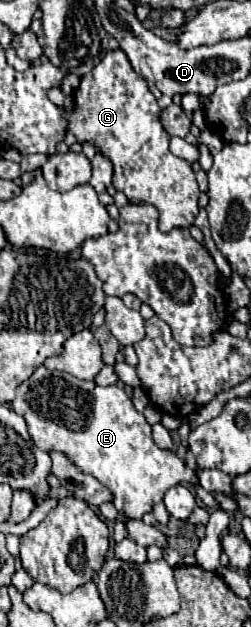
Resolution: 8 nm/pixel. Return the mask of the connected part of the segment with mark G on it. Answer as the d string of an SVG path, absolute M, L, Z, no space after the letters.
M121 49L109 51L93 71L81 77L81 85L75 91L75 103L77 103L77 109L65 111L65 117L69 121L69 131L75 133L79 143L91 141L97 147L97 151L101 151L113 161L115 189L123 191L131 203L155 205L159 211L159 229L163 233L167 233L173 227L191 227L199 213L199 207L197 207L199 187L195 181L195 173L189 161L179 159L169 151L169 133L165 133L159 121L161 109L157 105L157 99L149 91L145 79L133 73L131 63Z

